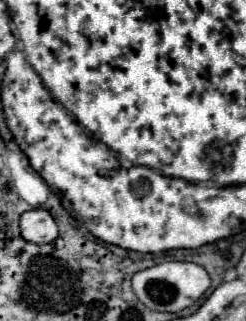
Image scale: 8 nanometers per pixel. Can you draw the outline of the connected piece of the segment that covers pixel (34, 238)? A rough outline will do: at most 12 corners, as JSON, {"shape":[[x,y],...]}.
{"shape":[[45,209],[25,211],[21,237],[37,245],[57,239],[57,223]]}

